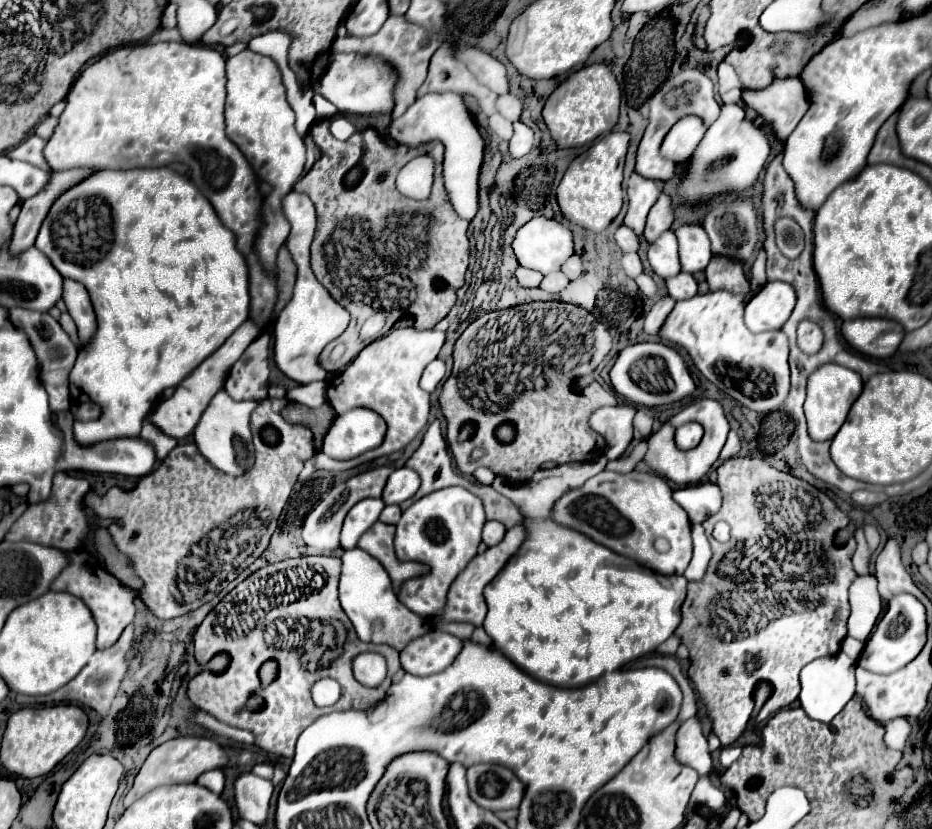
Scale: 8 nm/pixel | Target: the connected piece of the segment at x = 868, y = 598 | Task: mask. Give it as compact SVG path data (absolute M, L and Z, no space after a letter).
M871 574L859 576L849 588L849 602L851 602L851 616L847 622L849 636L865 644L881 612L877 578Z

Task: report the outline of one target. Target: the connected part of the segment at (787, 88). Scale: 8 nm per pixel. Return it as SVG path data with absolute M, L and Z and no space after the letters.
M799 78L775 80L765 90L743 92L743 102L761 114L781 140L795 130L809 108L809 98Z

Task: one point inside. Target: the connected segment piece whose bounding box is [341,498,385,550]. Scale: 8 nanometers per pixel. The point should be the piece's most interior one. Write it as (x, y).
(364, 514)

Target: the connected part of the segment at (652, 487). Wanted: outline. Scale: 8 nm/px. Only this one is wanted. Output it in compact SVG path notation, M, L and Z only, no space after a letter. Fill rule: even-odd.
M601 472L577 490L567 492L555 508L553 518L573 530L591 536L595 542L617 554L633 558L657 574L683 574L691 560L691 522L683 508L673 500L673 490L665 478L651 472ZM665 540L667 550L657 550L655 542Z

